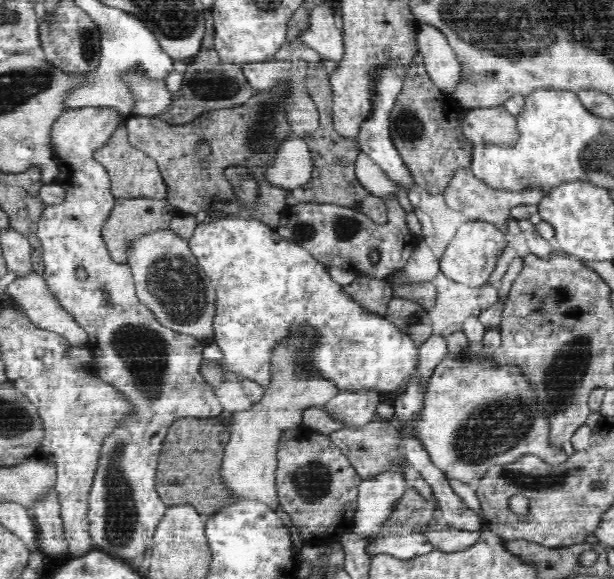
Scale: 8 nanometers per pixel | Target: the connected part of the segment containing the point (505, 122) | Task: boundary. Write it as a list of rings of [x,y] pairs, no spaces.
[[[505,106],[472,107],[464,118],[464,135],[472,144],[508,144],[516,142],[520,132],[516,130],[515,118]]]

